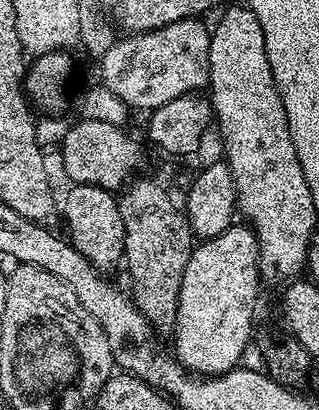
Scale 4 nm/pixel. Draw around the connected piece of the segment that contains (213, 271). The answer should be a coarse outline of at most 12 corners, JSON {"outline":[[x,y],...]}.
{"outline":[[249,224],[195,244],[172,334],[187,371],[239,368],[255,332]]}

